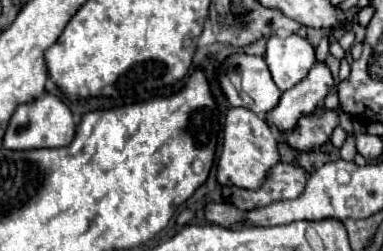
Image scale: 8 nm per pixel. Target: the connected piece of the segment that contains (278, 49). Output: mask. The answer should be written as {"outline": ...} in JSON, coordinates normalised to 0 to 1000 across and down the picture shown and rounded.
{"outline":[[[755,135],[739,159],[723,143],[702,151],[692,247],[728,359],[744,367],[781,335],[807,295],[828,239],[822,191],[807,175],[802,151],[781,135]]]}

